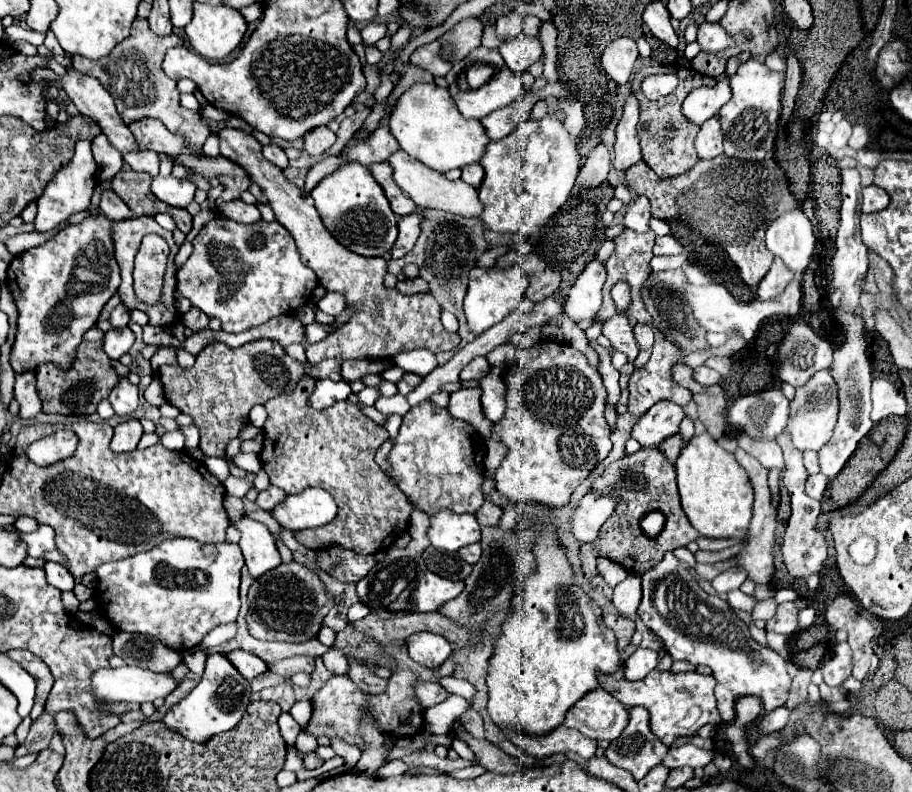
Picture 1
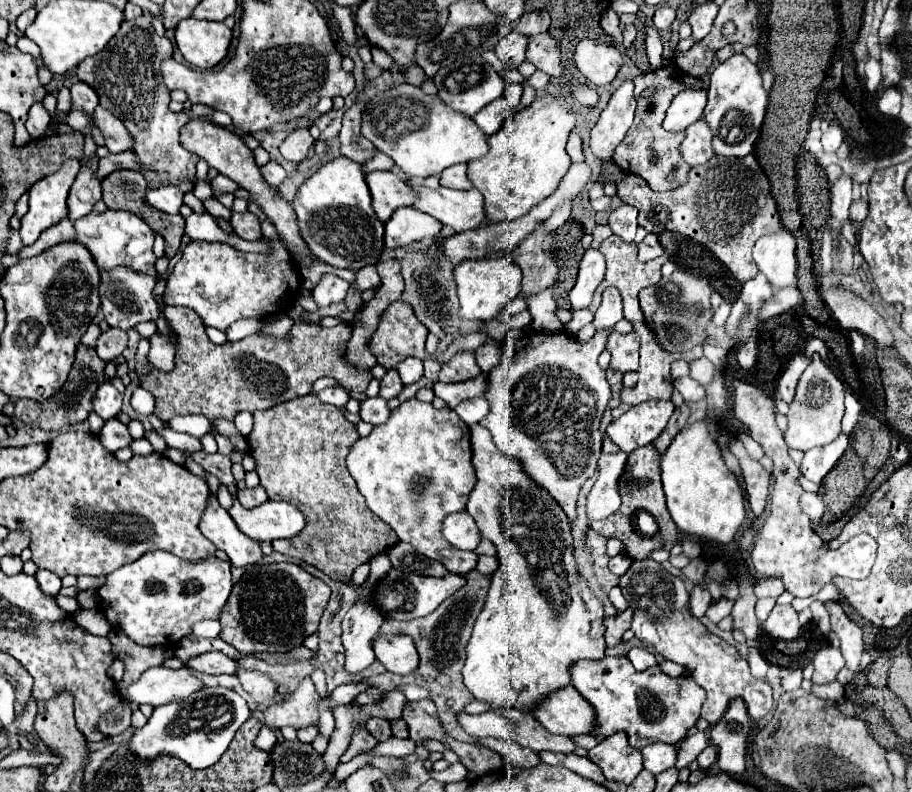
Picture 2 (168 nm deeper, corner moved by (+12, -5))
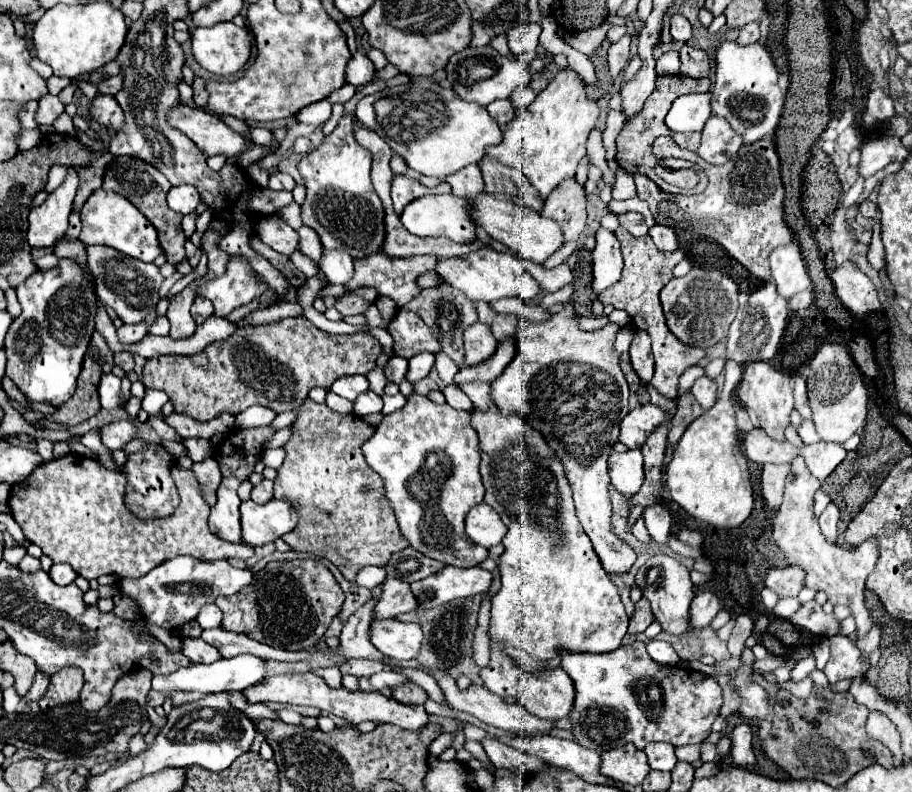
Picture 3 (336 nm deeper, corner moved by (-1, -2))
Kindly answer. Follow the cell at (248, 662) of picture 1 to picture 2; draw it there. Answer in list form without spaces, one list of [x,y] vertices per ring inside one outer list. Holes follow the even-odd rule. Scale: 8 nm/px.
[[[205,652],[193,656],[185,662],[185,666],[205,674],[235,674],[239,668],[235,662],[229,662],[229,658],[225,658],[225,654],[221,652]]]

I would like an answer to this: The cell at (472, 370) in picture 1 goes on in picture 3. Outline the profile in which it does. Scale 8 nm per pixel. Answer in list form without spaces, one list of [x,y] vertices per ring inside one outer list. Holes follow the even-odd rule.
[[[474,323],[464,331],[464,367],[478,365],[490,355],[494,355],[498,343],[490,333],[490,327],[484,323]]]

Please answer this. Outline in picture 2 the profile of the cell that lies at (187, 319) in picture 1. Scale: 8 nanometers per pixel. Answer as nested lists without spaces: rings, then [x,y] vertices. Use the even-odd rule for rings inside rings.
[[[165,306],[163,314],[167,318],[167,324],[177,332],[179,336],[179,348],[175,354],[175,368],[171,372],[161,372],[157,368],[151,368],[145,376],[139,378],[139,386],[149,390],[155,396],[155,414],[167,422],[173,416],[185,416],[185,414],[203,414],[209,420],[215,418],[227,418],[233,420],[237,412],[241,410],[267,410],[273,408],[281,402],[305,396],[311,392],[311,386],[317,378],[335,378],[341,386],[353,392],[365,392],[369,382],[371,382],[371,370],[357,370],[351,366],[345,358],[345,352],[341,352],[341,346],[349,342],[351,338],[351,326],[349,324],[339,324],[335,328],[323,328],[317,324],[301,324],[295,322],[289,330],[287,340],[283,338],[273,338],[267,334],[251,334],[243,340],[237,342],[225,342],[223,346],[215,346],[207,334],[201,318],[193,314],[191,308],[181,308],[181,306]]]

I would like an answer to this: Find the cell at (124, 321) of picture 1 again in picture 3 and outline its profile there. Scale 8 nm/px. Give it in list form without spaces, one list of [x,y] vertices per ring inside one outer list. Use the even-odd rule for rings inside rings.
[[[86,247],[88,251],[88,269],[94,275],[98,299],[116,311],[116,315],[124,323],[142,323],[146,317],[156,309],[160,301],[160,285],[164,277],[160,275],[160,269],[154,263],[142,263],[138,259],[126,257],[124,253],[118,253],[110,247]]]

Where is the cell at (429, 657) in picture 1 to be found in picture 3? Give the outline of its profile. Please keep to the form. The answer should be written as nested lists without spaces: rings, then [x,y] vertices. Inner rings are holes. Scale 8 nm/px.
[[[398,619],[374,621],[370,631],[372,645],[386,657],[408,661],[416,659],[422,649],[422,627],[418,623],[402,623]]]

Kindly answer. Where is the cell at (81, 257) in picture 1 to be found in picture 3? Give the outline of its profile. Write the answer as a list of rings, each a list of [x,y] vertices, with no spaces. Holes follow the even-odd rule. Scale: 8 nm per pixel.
[[[60,259],[58,267],[42,271],[38,269],[34,275],[16,287],[18,301],[22,305],[22,315],[12,321],[10,331],[6,333],[6,375],[16,383],[16,387],[32,401],[50,403],[54,407],[66,403],[76,391],[76,379],[82,371],[82,361],[88,349],[88,343],[94,333],[94,319],[98,313],[98,297],[94,279],[78,261]]]

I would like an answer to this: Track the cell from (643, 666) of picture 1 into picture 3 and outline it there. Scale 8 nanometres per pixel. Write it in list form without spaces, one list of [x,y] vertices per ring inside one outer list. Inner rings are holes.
[[[654,639],[646,645],[646,649],[648,649],[648,655],[660,665],[676,665],[680,661],[680,657],[676,655],[676,651],[672,649],[672,645],[668,641],[656,641]]]

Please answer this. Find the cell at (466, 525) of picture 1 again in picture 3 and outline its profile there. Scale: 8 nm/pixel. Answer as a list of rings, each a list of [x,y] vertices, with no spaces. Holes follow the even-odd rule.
[[[480,503],[466,515],[466,535],[476,545],[490,549],[494,545],[500,545],[502,537],[506,535],[506,525],[490,505]]]

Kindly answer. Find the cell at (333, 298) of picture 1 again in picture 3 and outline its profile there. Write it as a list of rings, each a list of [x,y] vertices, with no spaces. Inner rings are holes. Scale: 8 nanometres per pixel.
[[[324,251],[320,269],[330,285],[346,285],[354,277],[354,259],[344,251]]]

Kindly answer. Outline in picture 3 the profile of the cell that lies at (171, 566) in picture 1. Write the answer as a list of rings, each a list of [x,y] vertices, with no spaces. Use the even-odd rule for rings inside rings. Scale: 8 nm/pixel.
[[[174,557],[156,565],[138,579],[122,579],[120,591],[138,605],[144,621],[168,631],[176,631],[184,623],[194,621],[202,605],[214,603],[220,595],[238,593],[252,581],[252,577],[254,575],[248,569],[236,569],[226,559],[200,561],[194,557]]]

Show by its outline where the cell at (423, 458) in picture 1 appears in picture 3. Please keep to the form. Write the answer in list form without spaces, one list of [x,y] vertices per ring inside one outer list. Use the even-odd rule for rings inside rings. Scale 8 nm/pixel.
[[[410,395],[406,405],[384,417],[376,433],[362,445],[366,463],[384,481],[384,497],[390,503],[402,535],[424,555],[454,567],[476,567],[488,557],[488,549],[472,543],[464,535],[466,513],[484,501],[480,479],[480,439],[470,425],[470,411],[452,409],[448,403],[436,405],[424,395]]]

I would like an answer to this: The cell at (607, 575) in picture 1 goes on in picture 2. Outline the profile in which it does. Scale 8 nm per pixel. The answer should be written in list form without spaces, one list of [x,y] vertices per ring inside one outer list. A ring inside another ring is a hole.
[[[625,452],[603,454],[599,458],[599,480],[595,482],[587,498],[587,514],[591,524],[611,516],[621,506],[619,476],[625,470],[625,462],[627,462]]]

